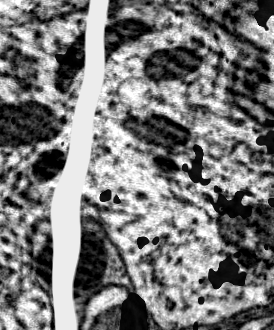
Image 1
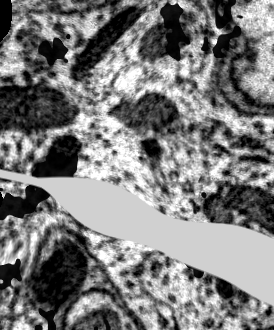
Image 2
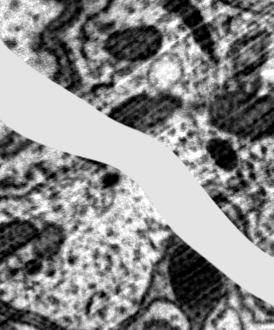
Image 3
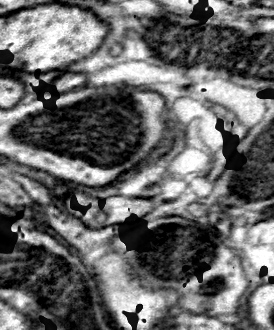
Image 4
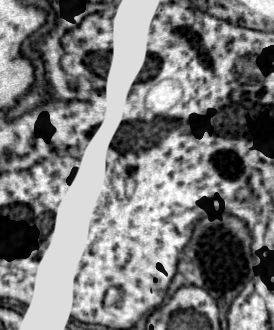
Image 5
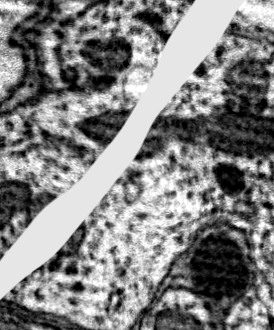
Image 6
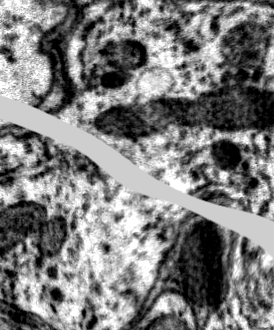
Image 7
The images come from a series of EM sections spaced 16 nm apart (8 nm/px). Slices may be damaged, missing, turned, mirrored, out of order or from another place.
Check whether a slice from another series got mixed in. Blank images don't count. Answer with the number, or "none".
4

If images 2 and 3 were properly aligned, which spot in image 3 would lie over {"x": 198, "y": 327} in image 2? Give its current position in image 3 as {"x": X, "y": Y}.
{"x": 64, "y": 306}

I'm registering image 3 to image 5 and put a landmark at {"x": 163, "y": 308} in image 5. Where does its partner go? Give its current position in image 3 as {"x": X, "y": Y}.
{"x": 138, "y": 318}

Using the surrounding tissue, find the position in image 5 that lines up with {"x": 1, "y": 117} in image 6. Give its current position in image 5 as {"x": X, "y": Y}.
{"x": 8, "y": 126}

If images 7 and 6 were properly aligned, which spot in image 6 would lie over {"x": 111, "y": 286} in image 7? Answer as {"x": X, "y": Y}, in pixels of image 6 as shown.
{"x": 134, "y": 270}

